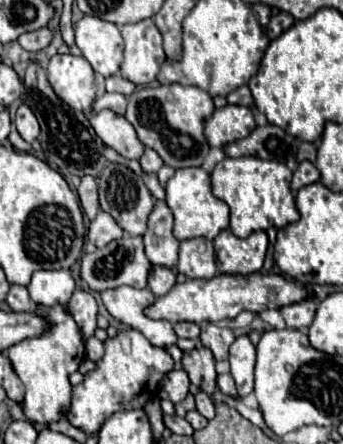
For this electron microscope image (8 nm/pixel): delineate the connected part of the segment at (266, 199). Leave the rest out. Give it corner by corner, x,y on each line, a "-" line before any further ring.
225,157
219,161
211,173
213,195
225,201
231,209
231,233
237,237
247,237
249,233
269,227
285,227
299,221
299,211
289,189
291,169
279,161
263,161
257,157

